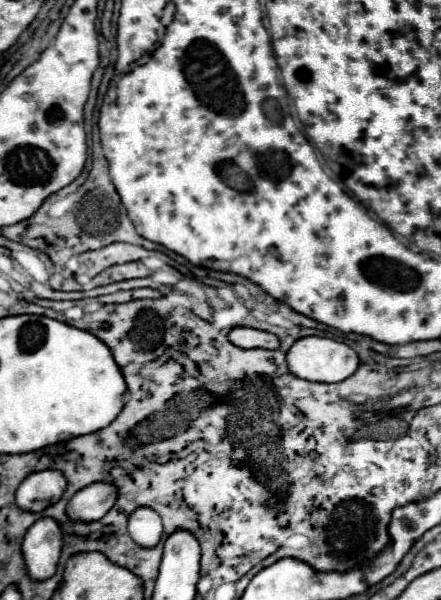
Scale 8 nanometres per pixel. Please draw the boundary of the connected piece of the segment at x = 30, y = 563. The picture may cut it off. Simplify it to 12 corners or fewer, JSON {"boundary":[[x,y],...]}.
{"boundary":[[37,520],[23,538],[29,578],[55,574],[61,530],[55,520]]}

